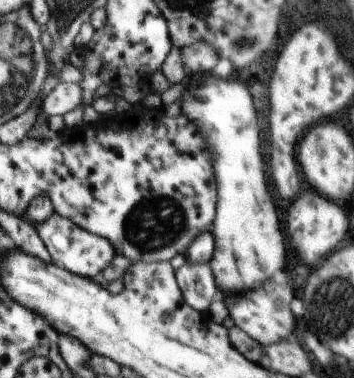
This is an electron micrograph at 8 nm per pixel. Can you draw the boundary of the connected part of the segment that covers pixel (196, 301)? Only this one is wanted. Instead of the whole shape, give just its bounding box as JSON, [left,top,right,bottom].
[176,261,219,312]

